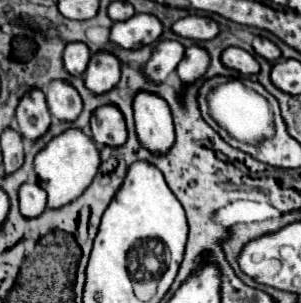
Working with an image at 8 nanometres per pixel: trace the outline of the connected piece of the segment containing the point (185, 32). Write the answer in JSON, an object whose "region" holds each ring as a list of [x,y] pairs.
{"region":[[[185,16],[173,24],[173,32],[183,38],[211,40],[219,34],[219,26],[215,20],[205,16]]]}

